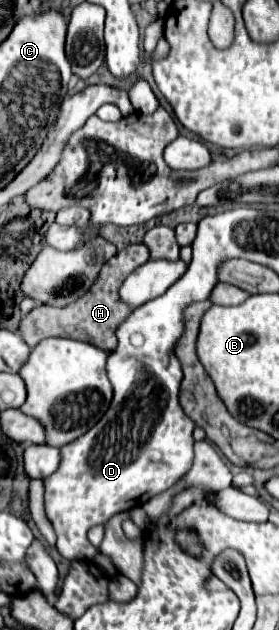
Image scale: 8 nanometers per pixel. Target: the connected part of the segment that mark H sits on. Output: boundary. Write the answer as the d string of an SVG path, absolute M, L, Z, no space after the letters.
M125 247L119 251L111 261L107 261L99 273L99 281L87 297L79 297L79 301L73 301L67 307L53 307L53 305L39 305L31 313L27 313L21 321L21 335L27 341L29 347L35 347L41 339L45 337L69 337L69 339L79 339L87 341L99 349L113 351L117 347L117 327L127 319L131 313L131 307L121 301L119 297L119 287L123 281L137 269L139 265L149 261L149 249L147 247Z

